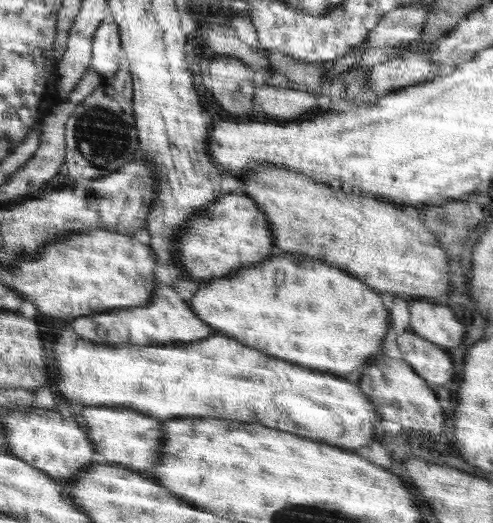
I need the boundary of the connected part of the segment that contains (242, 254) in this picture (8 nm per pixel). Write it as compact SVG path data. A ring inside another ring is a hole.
M237 190L224 192L221 197L217 198L217 201L211 202L206 209L197 212L197 215L187 222L185 229L181 230L175 250L177 250L175 262L179 262L179 266L185 270L187 276L191 276L191 279L197 281L234 275L242 267L264 262L270 255L278 253L275 249L269 219L262 214L253 199L242 195Z

